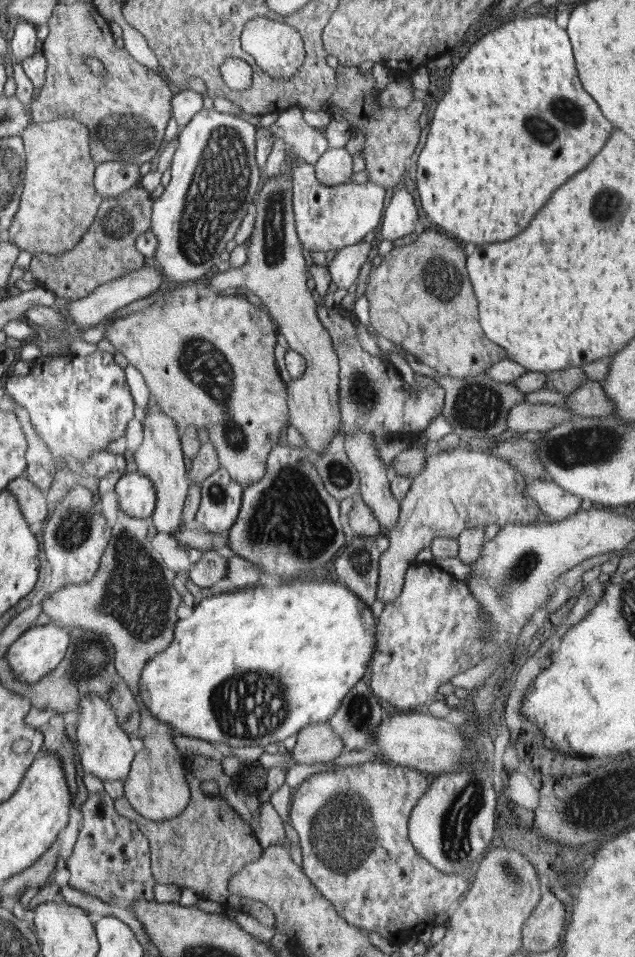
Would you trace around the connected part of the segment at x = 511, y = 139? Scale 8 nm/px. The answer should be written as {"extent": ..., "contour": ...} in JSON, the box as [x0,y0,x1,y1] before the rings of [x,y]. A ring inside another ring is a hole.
{"extent":[416,14,612,244],"contour":[[[522,14],[515,16],[516,20],[488,32],[482,36],[470,52],[464,56],[464,60],[454,68],[452,80],[448,86],[448,92],[436,106],[430,131],[426,136],[427,141],[422,148],[417,160],[418,172],[416,172],[416,182],[424,212],[428,218],[438,224],[442,230],[446,230],[446,235],[458,236],[464,242],[474,242],[474,244],[484,244],[484,242],[500,242],[500,240],[510,240],[516,234],[520,234],[530,220],[536,216],[536,212],[546,204],[546,200],[552,196],[556,188],[560,188],[570,176],[580,172],[590,164],[590,160],[604,148],[606,140],[612,134],[612,124],[602,116],[598,104],[590,98],[588,92],[584,92],[578,72],[574,68],[574,54],[572,46],[568,40],[568,34],[564,28],[560,28],[552,18],[544,18],[544,15],[537,17],[524,16]]]}

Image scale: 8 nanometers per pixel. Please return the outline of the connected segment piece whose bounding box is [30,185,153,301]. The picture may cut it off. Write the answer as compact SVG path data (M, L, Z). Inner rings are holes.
M140 185L124 194L104 198L94 222L81 241L63 254L35 253L30 271L40 286L55 292L60 298L76 300L88 296L100 285L120 278L145 264L145 256L136 248L136 235L151 228L153 199Z

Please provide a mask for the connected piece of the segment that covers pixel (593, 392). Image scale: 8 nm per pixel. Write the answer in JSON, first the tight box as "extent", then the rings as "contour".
{"extent":[564,381,616,418],"contour":[[[585,381],[576,391],[566,395],[564,406],[580,417],[600,418],[612,414],[616,407],[606,397],[602,381]]]}

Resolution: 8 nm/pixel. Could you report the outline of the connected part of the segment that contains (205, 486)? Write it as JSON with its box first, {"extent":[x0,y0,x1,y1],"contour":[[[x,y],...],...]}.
{"extent":[195,466,243,532],"contour":[[[222,466],[201,482],[201,503],[195,518],[207,532],[229,530],[240,513],[243,486]]]}

